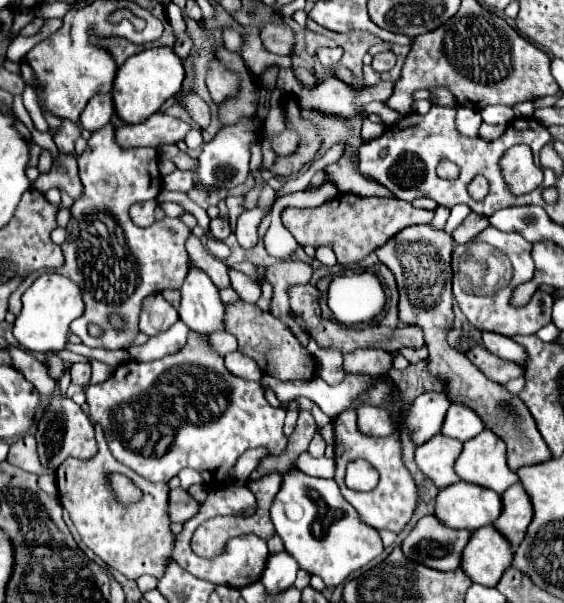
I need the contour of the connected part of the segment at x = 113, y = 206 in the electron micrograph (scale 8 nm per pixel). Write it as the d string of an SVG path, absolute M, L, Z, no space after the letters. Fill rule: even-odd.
M112 125L92 133L86 151L78 157L78 171L84 189L70 207L72 217L66 225L66 235L70 237L62 243L66 261L64 267L58 269L60 275L72 279L80 287L82 301L86 305L84 313L72 321L70 331L88 347L124 349L132 345L138 335L138 319L144 297L182 287L188 273L184 243L190 229L180 219L170 217L164 217L146 229L132 223L128 215L130 205L150 199L162 189L158 151L152 147L118 147ZM112 313L122 317L122 327L114 327L110 323ZM88 323L98 323L104 329L104 335L98 339L90 337L86 331Z

